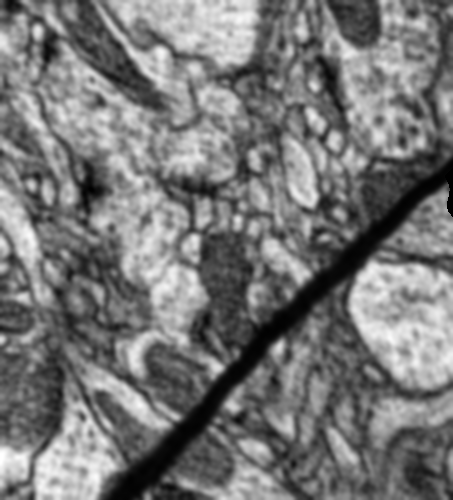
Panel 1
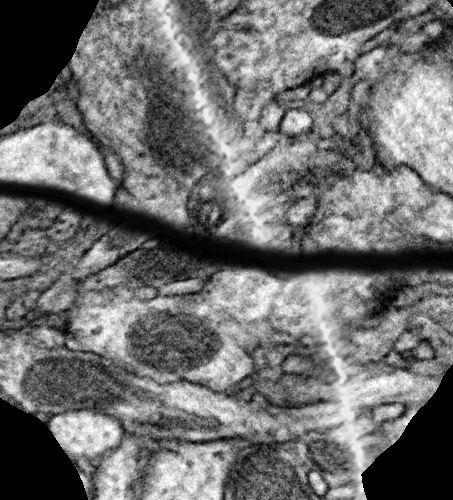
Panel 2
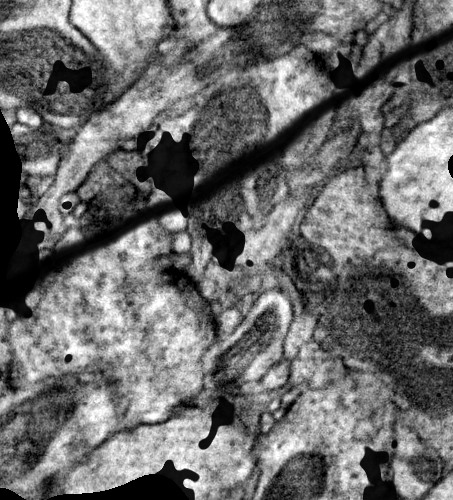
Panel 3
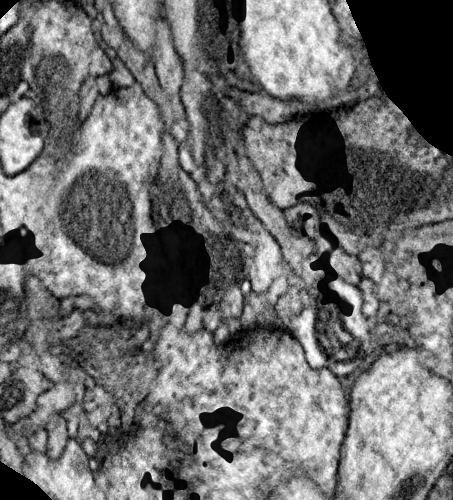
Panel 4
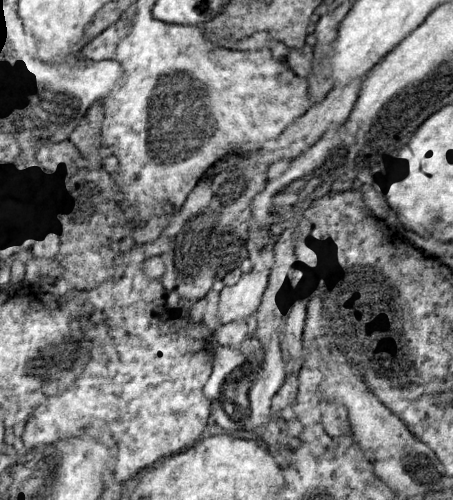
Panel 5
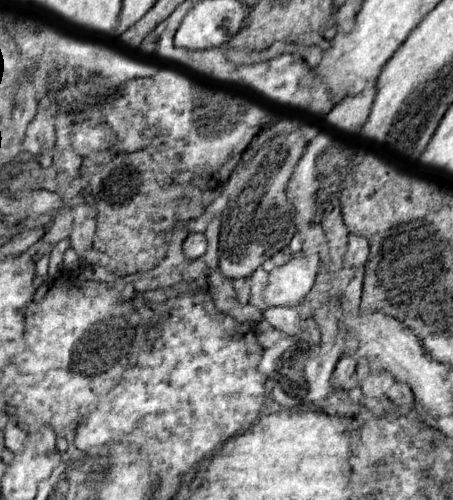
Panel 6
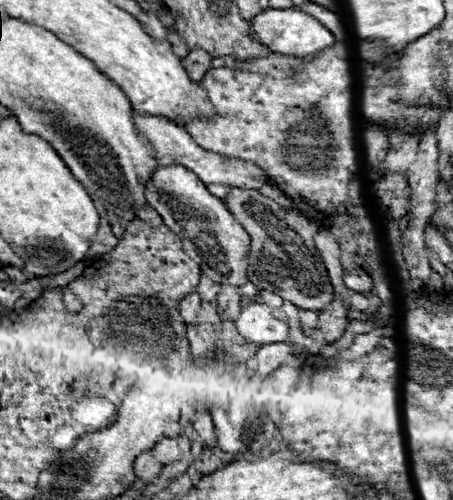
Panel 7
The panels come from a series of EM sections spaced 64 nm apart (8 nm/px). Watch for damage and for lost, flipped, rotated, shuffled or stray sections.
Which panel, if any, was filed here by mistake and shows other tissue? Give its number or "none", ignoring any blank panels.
none

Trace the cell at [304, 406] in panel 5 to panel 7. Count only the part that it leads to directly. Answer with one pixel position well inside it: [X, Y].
[167, 452]

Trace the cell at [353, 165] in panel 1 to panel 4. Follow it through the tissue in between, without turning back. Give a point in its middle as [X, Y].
[408, 265]

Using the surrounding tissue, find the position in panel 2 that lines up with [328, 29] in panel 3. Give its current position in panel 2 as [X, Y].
[39, 345]

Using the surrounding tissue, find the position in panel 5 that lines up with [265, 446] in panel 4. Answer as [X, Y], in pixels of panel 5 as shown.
[118, 398]

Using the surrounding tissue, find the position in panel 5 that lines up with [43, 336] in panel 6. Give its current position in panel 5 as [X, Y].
[0, 341]

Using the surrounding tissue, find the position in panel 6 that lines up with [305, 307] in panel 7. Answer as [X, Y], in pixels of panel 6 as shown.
[243, 274]

